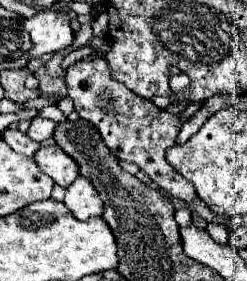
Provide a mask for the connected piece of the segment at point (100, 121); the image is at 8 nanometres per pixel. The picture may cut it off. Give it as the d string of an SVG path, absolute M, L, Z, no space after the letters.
M84 58L70 66L66 72L66 88L80 118L92 122L98 128L106 146L118 160L138 164L138 168L146 172L164 192L184 200L186 204L198 198L194 186L186 182L186 178L180 176L174 168L170 168L166 160L166 150L174 146L182 128L180 116L172 116L166 110L156 108L150 100L138 98L134 92L130 92L122 82L112 80L108 62L104 58Z

